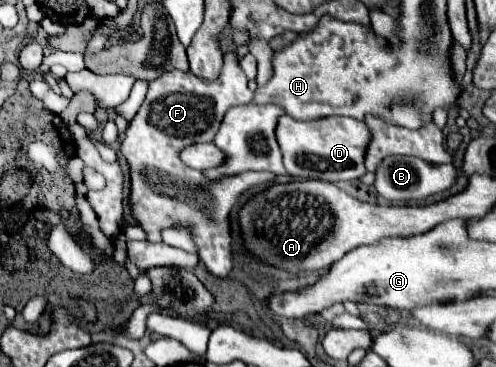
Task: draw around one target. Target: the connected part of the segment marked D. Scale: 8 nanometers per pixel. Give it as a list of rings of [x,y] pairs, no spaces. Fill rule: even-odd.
[[[280,116],[276,126],[276,140],[284,156],[284,168],[292,176],[314,178],[314,180],[356,180],[364,170],[364,150],[370,132],[364,122],[348,116],[326,116],[318,120],[294,120],[290,116]]]

